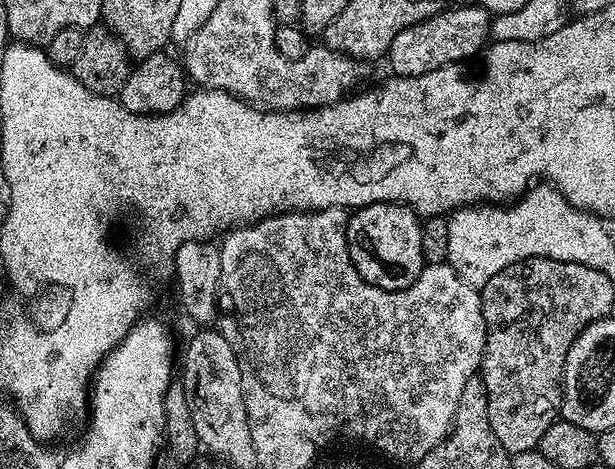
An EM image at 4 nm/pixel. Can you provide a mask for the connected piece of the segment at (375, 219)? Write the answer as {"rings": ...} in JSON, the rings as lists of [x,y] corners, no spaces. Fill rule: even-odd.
{"rings":[[[381,201],[353,210],[346,223],[346,238],[356,271],[368,284],[381,289],[406,289],[422,274],[424,268],[420,247],[421,230],[419,214],[409,205],[397,201]]]}

